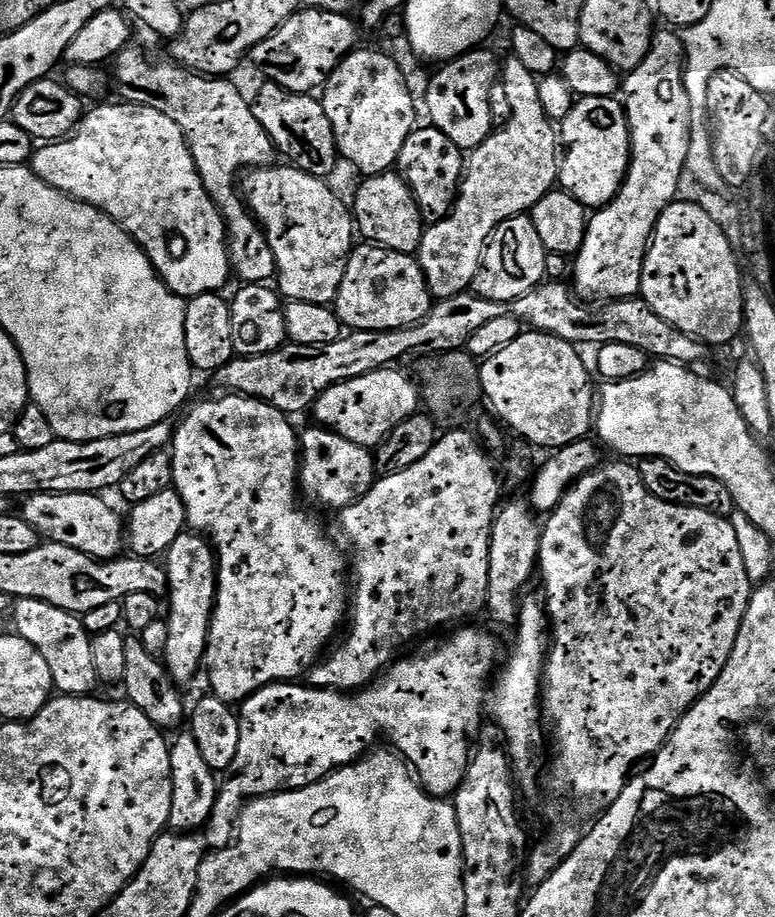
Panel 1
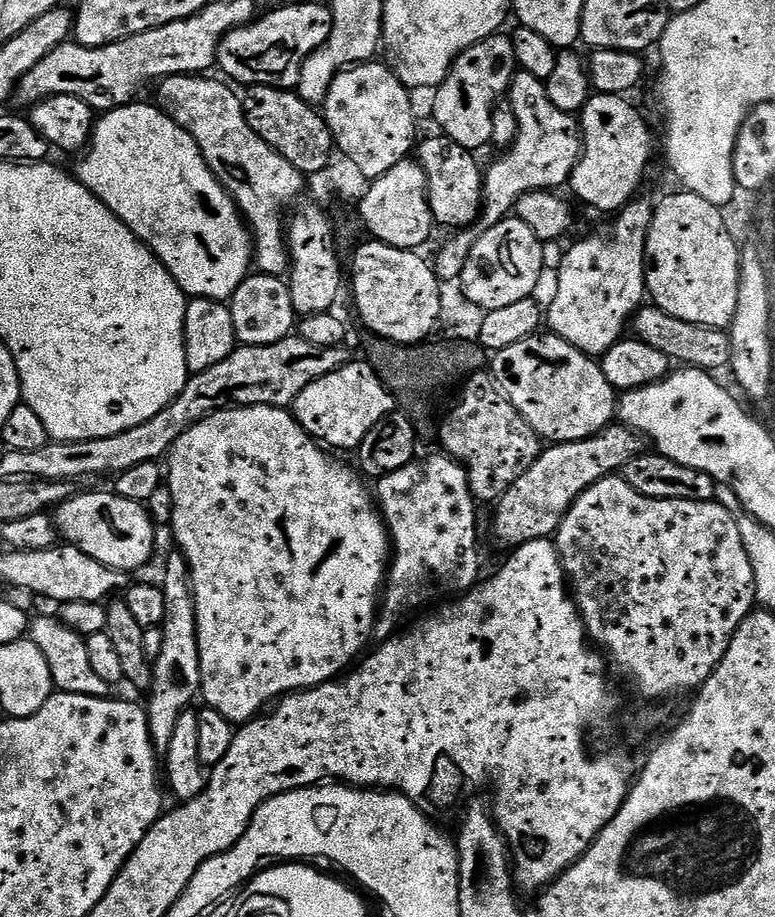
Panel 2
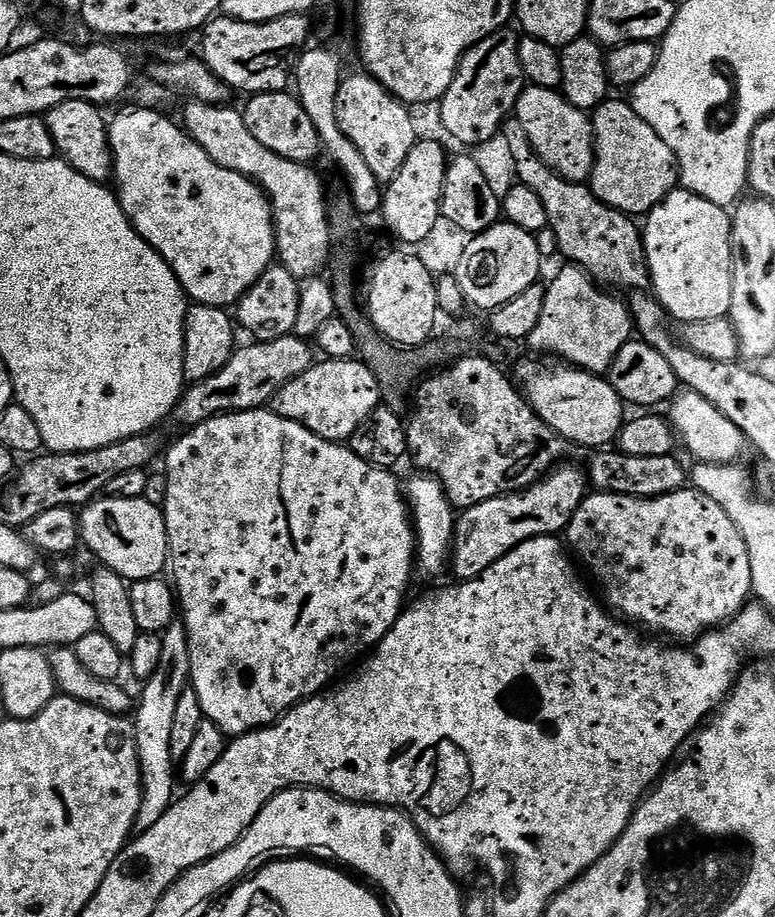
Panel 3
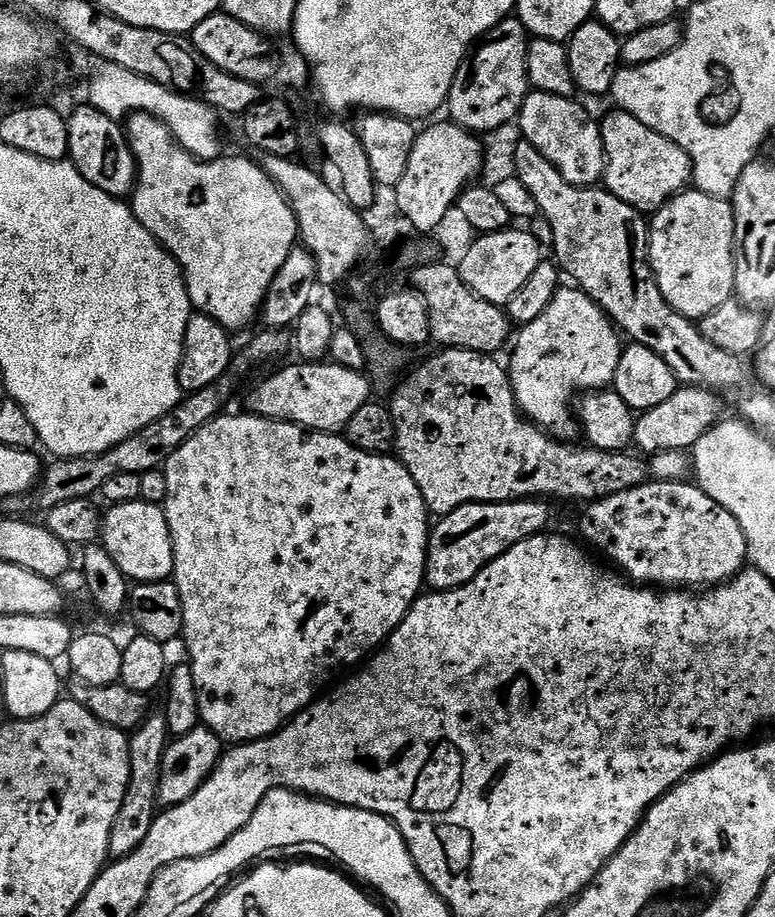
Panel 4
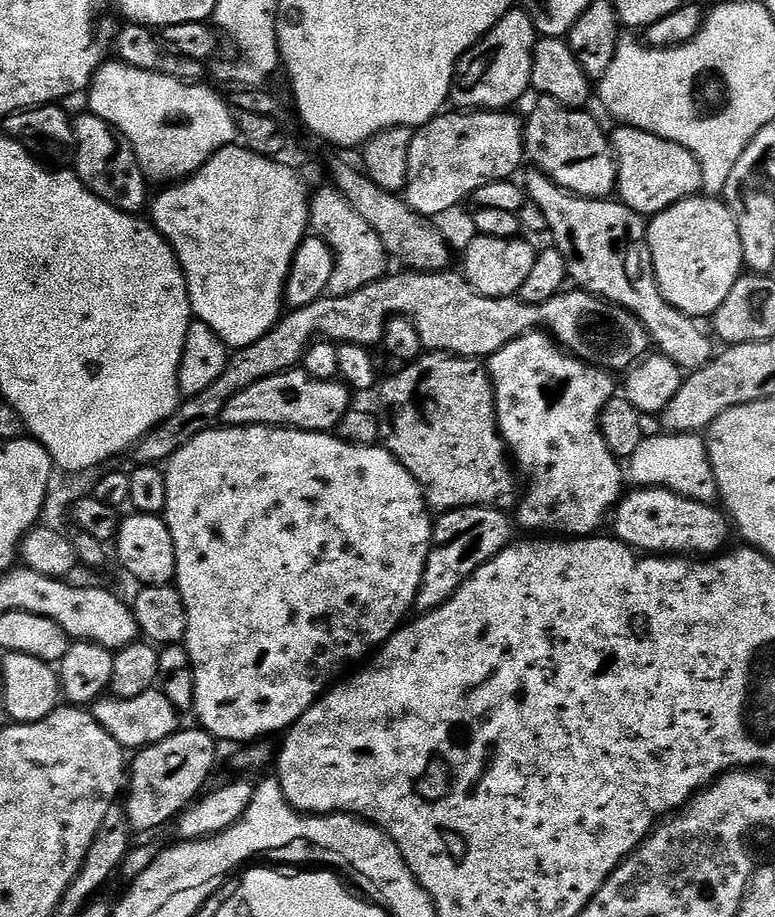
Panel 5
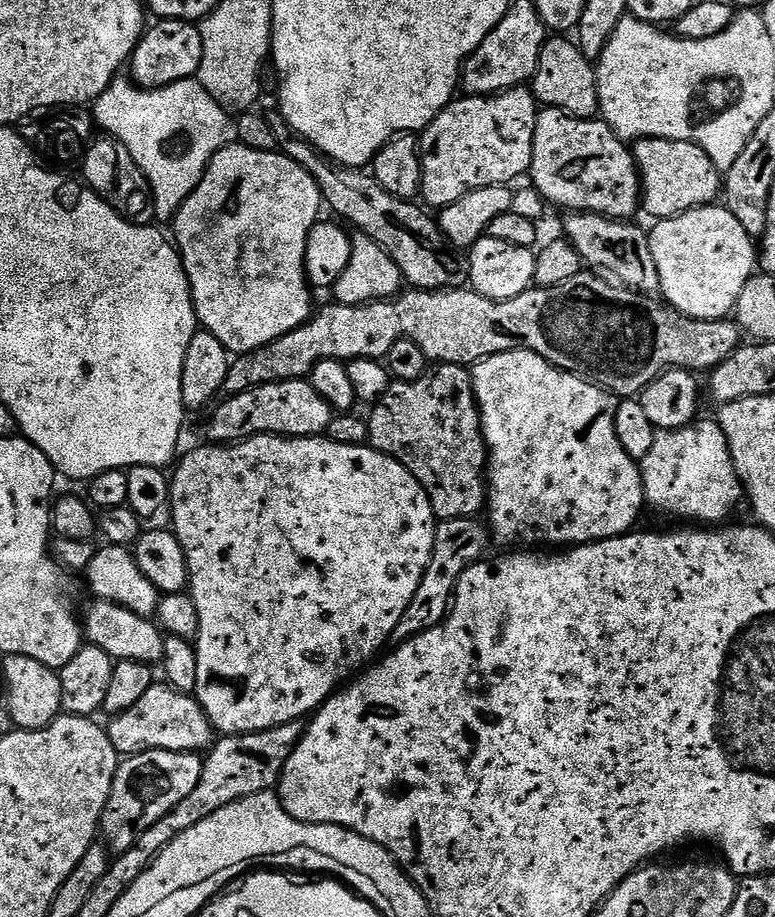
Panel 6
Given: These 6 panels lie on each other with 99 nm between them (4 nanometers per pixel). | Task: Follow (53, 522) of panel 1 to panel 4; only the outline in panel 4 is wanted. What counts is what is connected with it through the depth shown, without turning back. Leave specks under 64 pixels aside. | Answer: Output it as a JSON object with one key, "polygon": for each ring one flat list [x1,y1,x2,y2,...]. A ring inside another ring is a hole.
{"polygon":[[139,499,125,504,113,504,102,516,104,549,118,562,118,570,129,581,149,584,167,580,174,573,174,550,168,519,159,504,148,504]]}

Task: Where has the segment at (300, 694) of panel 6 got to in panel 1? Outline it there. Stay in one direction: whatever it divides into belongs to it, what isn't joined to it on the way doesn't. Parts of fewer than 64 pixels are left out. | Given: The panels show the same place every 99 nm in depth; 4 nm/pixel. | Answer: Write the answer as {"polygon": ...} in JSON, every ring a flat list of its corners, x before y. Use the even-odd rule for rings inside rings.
{"polygon":[[239,394,221,396,224,396,221,400,204,400,201,404,194,405,193,403,187,409,188,417,175,429,170,451,174,462,172,483,188,511,187,527,210,541,216,550,218,561,216,605,212,611,212,625,208,635,206,653,206,672,208,668,208,680,212,683,210,692,222,702,239,706,268,684,299,681,325,655,326,649,337,639,336,631,339,630,340,623,342,623,342,628,350,612,350,560,347,555,344,557,340,553,339,546,324,533,323,526,306,509,300,508,301,497,298,495,300,441,298,432,292,429,292,424,288,421,291,419,274,406,261,400,255,400,253,396]]}

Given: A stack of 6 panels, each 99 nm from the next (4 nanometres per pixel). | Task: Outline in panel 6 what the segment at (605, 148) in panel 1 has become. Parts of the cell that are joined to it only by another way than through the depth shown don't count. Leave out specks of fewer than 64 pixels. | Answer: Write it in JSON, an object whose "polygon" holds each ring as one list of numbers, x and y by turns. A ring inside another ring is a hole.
{"polygon":[[666,138,637,140,634,144,634,155,636,169,640,172,642,208,652,215,653,221,669,220,695,208,702,208,706,204,717,203,722,192,722,173,714,166,714,162,710,162,710,154,706,154,706,150,702,150,697,144]]}

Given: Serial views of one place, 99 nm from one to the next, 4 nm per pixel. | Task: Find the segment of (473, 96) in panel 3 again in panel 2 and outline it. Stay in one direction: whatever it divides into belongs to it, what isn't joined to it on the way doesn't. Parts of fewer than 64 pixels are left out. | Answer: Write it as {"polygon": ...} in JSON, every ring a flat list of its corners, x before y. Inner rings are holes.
{"polygon":[[497,34,467,48,453,62,440,87,435,89,436,101,432,104,432,112,440,127,437,129,463,148,489,147,492,144,492,111,503,97,500,95,511,89,517,71,511,35]]}

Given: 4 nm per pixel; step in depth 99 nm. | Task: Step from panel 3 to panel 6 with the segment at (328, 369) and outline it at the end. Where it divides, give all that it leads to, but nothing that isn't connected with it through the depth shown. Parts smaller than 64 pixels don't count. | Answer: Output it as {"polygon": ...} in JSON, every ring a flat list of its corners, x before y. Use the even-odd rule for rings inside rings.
{"polygon":[[283,380,261,388,251,388,237,396,227,397,225,404,212,416,208,424,208,440,222,444,234,444,249,440,252,436,324,436,334,415,331,406,314,390,307,380]]}

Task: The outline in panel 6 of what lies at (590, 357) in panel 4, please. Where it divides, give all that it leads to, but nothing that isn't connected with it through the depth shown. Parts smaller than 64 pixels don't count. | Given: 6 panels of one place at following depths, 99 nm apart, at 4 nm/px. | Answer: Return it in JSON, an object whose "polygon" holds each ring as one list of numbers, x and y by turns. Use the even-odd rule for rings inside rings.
{"polygon":[[529,348,510,350,502,354,487,356,477,364,471,365,472,385,476,395,476,405,480,407,480,425,484,431,484,441,488,447,488,466,486,469,486,528,491,539,501,544,501,549,512,550,517,546,540,546,536,544,564,544,560,546,579,546,596,544,599,540,609,540,615,536,625,535,637,527,636,519,640,511,646,508,643,480,640,477,640,466,637,461,622,450,622,442,618,442,618,434,614,430,617,397,611,392,590,383,580,376,562,372,546,358,534,354]]}

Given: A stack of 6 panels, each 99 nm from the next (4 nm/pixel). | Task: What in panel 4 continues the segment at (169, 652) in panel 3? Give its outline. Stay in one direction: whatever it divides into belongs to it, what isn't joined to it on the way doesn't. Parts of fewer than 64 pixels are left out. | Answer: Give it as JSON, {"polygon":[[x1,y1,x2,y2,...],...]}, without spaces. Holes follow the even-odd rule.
{"polygon":[[163,714,149,715,148,719,131,733,128,738,130,746,130,782,126,786,126,798,122,798,122,810,118,810,118,818,114,818,114,830,110,830,109,857,121,860,134,850,138,850,150,834,150,826,158,815,158,786,164,765,164,751,170,743,168,723]]}

